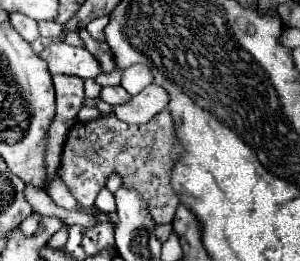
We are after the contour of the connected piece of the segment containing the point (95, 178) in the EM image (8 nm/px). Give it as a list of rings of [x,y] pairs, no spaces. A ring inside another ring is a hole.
[[[166,109],[144,125],[122,123],[114,113],[102,113],[94,121],[76,121],[70,127],[58,175],[72,197],[80,205],[90,207],[106,187],[108,177],[116,173],[124,189],[134,189],[146,201],[154,223],[172,223],[178,209],[178,195],[170,189],[170,169],[180,151],[180,145],[172,137],[172,117]]]

